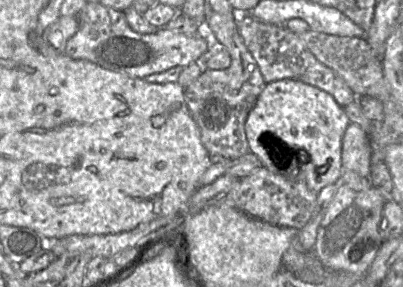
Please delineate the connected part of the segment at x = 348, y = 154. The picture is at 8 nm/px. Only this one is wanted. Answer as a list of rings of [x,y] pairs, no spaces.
[[[353,123],[347,127],[342,139],[342,172],[353,171],[361,177],[369,177],[371,171],[371,146],[368,134]]]

